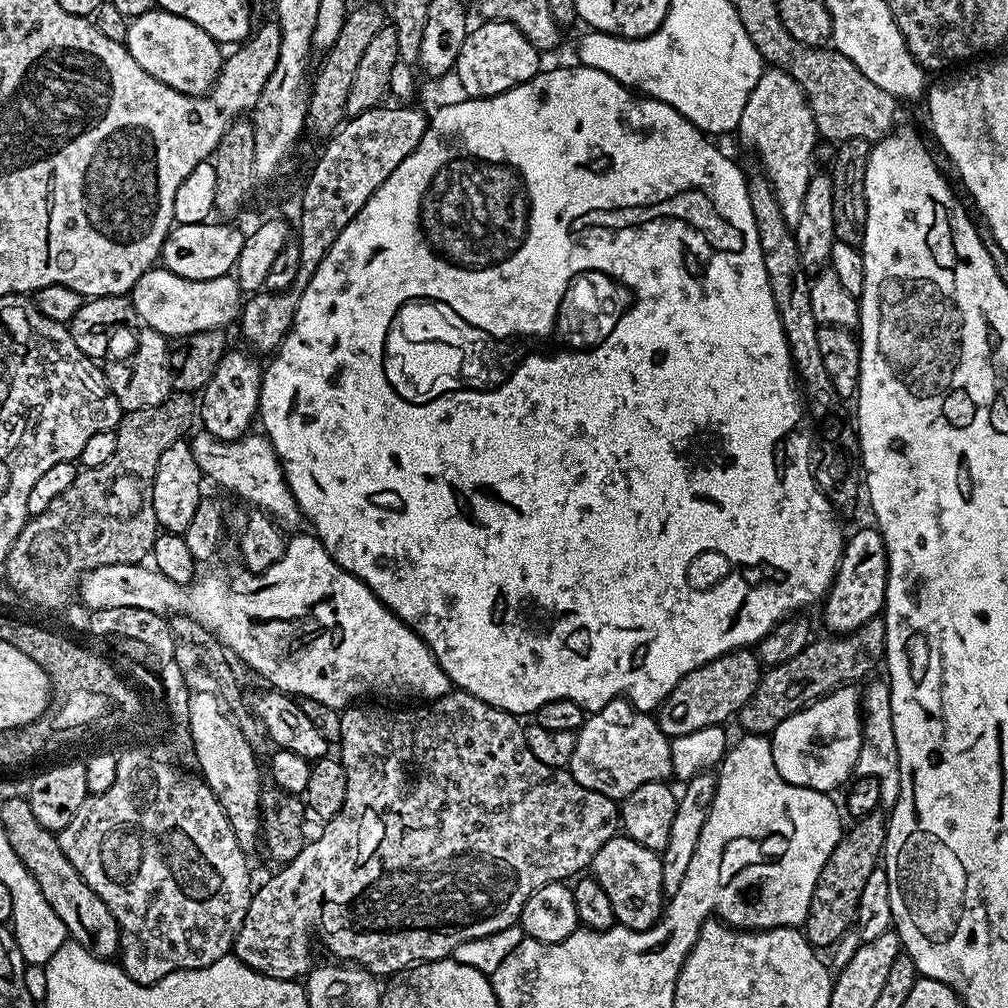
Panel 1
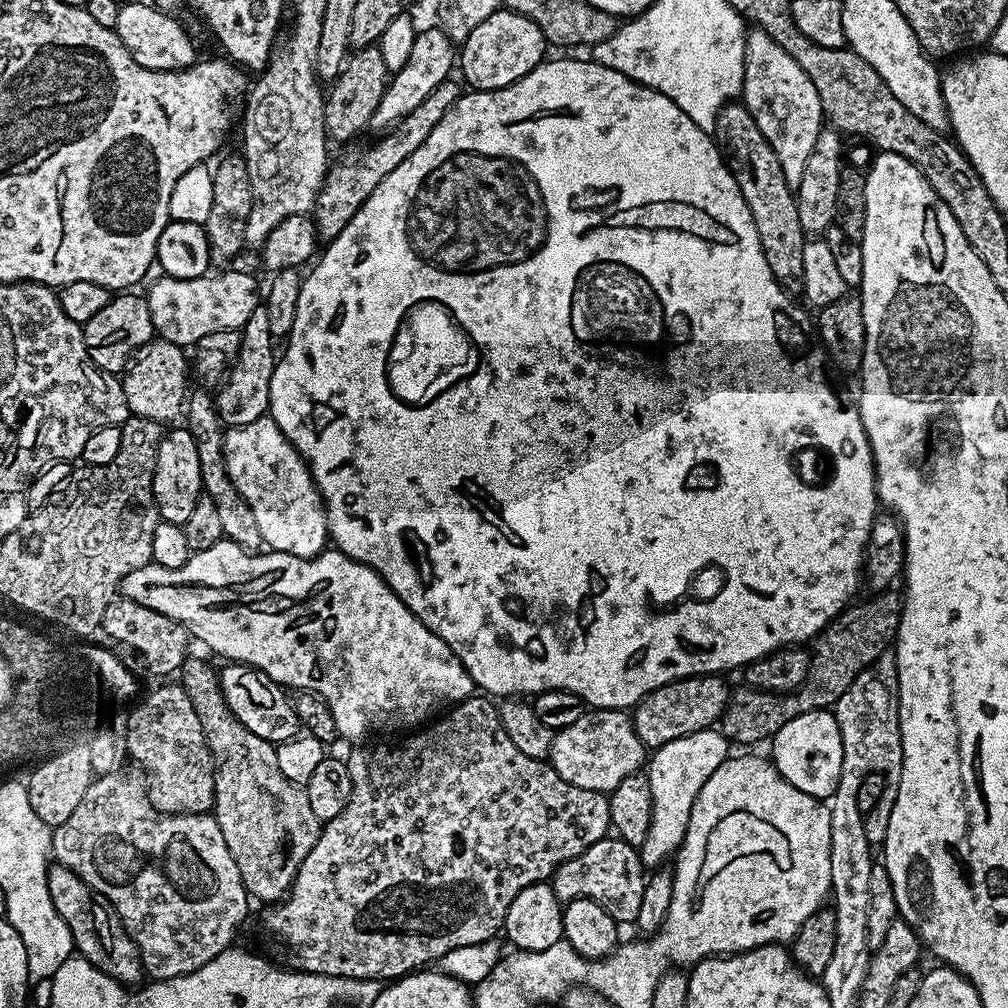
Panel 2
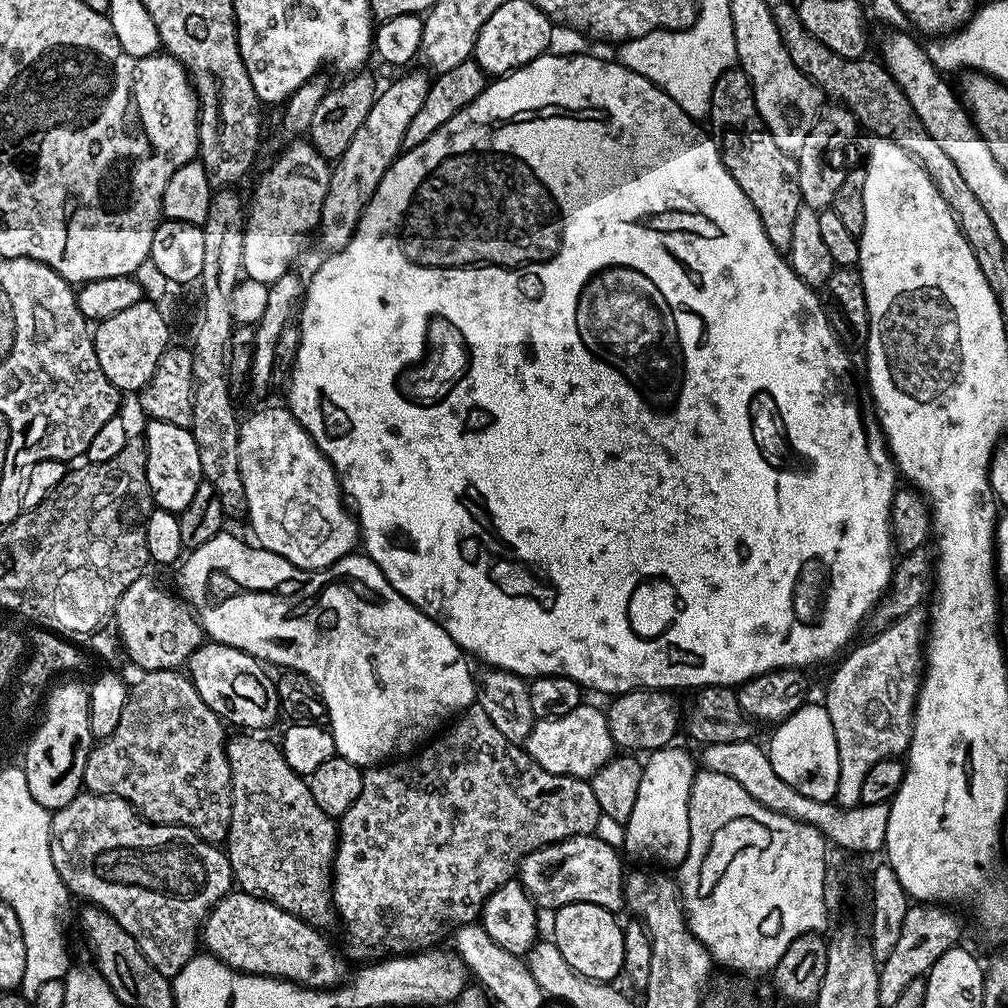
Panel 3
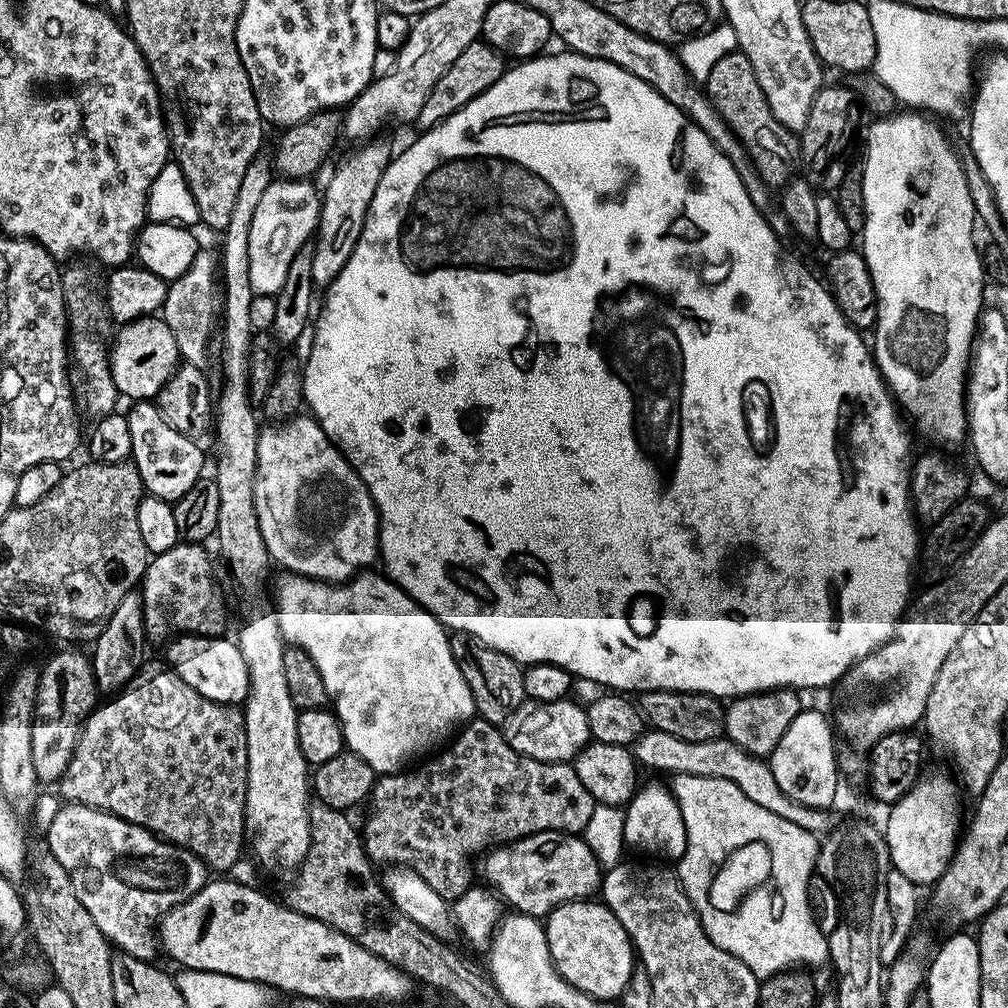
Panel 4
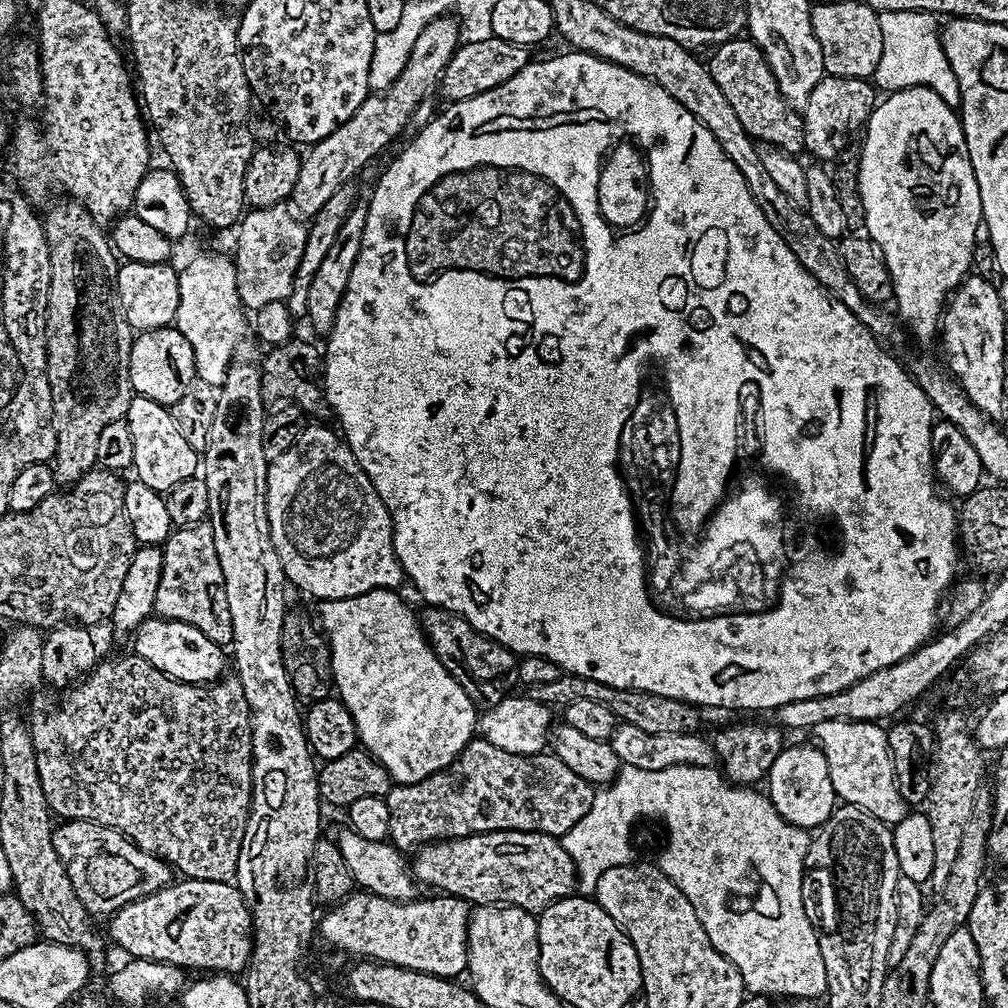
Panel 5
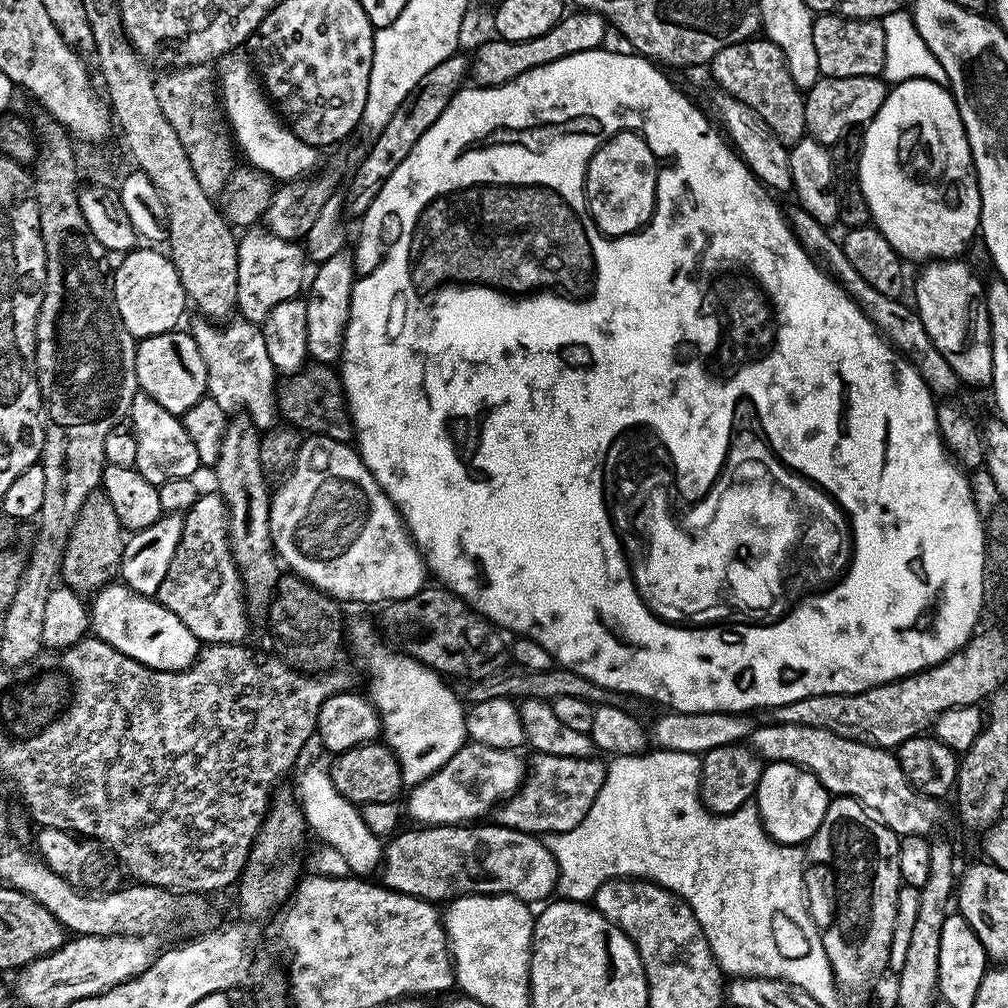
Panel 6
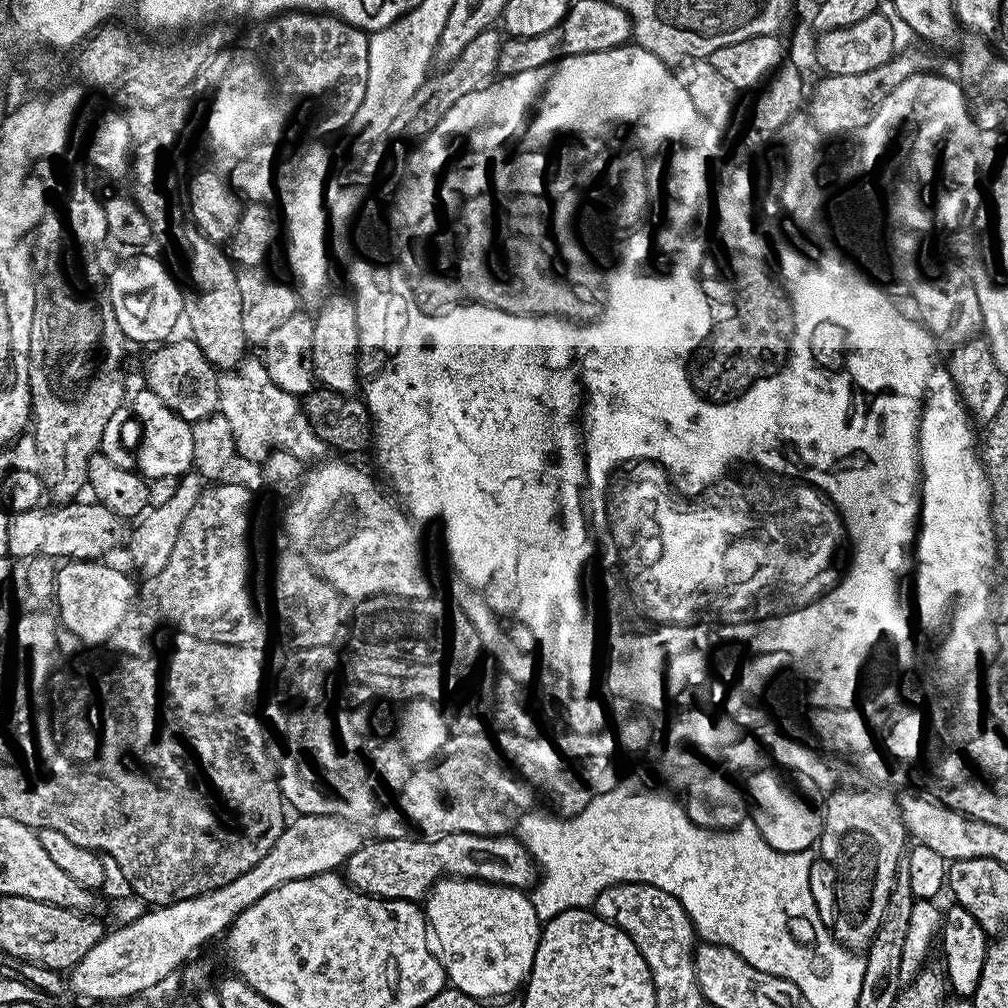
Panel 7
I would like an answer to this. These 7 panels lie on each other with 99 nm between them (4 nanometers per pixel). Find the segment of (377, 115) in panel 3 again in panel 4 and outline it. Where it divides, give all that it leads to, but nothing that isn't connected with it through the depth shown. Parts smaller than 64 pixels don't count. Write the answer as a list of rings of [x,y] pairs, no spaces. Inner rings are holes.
[[[372,138],[361,143],[336,169],[332,172],[332,177],[328,180],[328,185],[322,188],[322,199],[320,202],[320,223],[314,233],[314,283],[317,286],[327,286],[338,278],[342,266],[350,262],[350,254],[354,254],[354,246],[362,234],[362,226],[366,222],[366,214],[370,210],[370,202],[374,198],[374,190],[378,190],[378,182],[382,182],[382,174],[388,168],[388,163],[392,161],[394,148],[391,148],[384,140]]]

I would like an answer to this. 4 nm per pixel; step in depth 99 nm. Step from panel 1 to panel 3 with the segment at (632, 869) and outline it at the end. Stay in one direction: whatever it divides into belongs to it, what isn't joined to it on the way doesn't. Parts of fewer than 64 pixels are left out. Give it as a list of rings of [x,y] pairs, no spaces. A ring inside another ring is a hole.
[[[595,834],[571,836],[557,844],[547,844],[525,856],[518,869],[518,879],[541,909],[555,910],[567,904],[586,902],[619,913],[625,907],[625,861],[614,846],[602,842]]]

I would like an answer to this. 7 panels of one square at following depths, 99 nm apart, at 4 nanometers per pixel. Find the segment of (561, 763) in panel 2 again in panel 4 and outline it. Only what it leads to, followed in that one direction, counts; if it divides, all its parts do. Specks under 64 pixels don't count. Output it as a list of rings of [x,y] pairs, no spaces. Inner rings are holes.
[[[569,698],[558,702],[534,702],[525,699],[519,714],[513,714],[504,721],[502,731],[506,742],[518,754],[529,756],[542,762],[558,764],[575,761],[576,756],[590,742],[590,726],[583,707],[576,705],[575,699]]]

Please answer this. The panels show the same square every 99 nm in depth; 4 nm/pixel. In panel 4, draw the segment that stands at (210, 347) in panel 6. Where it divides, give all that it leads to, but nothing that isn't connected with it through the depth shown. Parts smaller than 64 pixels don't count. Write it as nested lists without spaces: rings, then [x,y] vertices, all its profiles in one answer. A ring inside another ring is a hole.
[[[197,251],[190,270],[182,278],[168,285],[166,302],[162,309],[162,319],[170,326],[174,342],[178,342],[181,361],[204,368],[208,360],[208,339],[212,336],[212,316],[219,317],[222,312],[222,292],[218,287],[218,256],[214,252]]]

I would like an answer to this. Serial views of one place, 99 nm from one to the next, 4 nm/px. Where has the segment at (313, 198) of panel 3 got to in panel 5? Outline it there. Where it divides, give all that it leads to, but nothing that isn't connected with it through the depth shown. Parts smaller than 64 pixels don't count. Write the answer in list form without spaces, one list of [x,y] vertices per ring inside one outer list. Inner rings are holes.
[[[287,203],[253,208],[245,211],[236,234],[234,259],[241,305],[255,310],[270,302],[287,301],[298,262],[302,262],[302,250],[306,246],[308,230],[305,221]]]

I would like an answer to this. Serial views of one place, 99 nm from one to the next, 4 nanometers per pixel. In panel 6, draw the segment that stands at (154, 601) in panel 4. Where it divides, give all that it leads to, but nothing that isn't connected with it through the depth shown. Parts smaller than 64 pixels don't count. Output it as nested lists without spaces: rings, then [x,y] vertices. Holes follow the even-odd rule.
[[[216,490],[205,491],[194,502],[194,506],[183,513],[183,517],[184,529],[174,550],[174,562],[170,562],[170,570],[166,570],[166,578],[162,578],[162,586],[156,591],[155,599],[166,606],[166,610],[174,610],[174,614],[178,614],[178,618],[182,618],[182,623],[190,629],[190,634],[194,634],[205,645],[247,641],[248,608],[244,605],[246,587],[232,557],[228,541],[228,507],[223,497]]]

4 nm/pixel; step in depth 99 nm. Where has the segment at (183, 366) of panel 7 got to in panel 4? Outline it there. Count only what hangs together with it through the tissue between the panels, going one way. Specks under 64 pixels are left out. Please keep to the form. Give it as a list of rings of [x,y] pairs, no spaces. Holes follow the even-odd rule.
[[[156,314],[143,316],[123,325],[115,333],[110,359],[117,393],[121,397],[129,396],[129,401],[132,402],[155,401],[162,386],[166,386],[181,363],[178,342],[174,342],[170,326],[166,326],[166,322]]]

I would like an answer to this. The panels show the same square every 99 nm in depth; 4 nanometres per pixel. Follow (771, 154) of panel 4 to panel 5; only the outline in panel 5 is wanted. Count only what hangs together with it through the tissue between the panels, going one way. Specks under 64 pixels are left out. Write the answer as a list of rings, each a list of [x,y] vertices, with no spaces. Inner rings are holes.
[[[737,38],[715,45],[712,54],[706,60],[710,78],[714,78],[718,90],[722,90],[726,102],[730,102],[734,114],[738,114],[738,122],[742,122],[749,136],[769,148],[777,148],[789,154],[803,153],[803,115],[797,109],[791,108],[786,98],[782,98],[764,51],[751,38]]]

